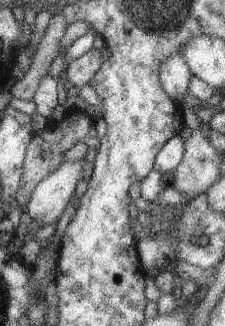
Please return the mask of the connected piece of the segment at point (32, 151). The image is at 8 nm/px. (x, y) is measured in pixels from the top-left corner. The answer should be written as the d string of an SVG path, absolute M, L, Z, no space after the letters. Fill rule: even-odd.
M71 107L65 110L59 122L49 119L45 123L43 133L41 133L40 136L33 135L26 148L21 169L20 189L16 192L16 201L19 206L26 205L35 185L37 185L43 177L47 177L49 173L52 173L59 167L59 163L62 163L64 153L77 142L81 142L87 137L88 130L93 126L93 123L93 119L85 115L83 111Z

